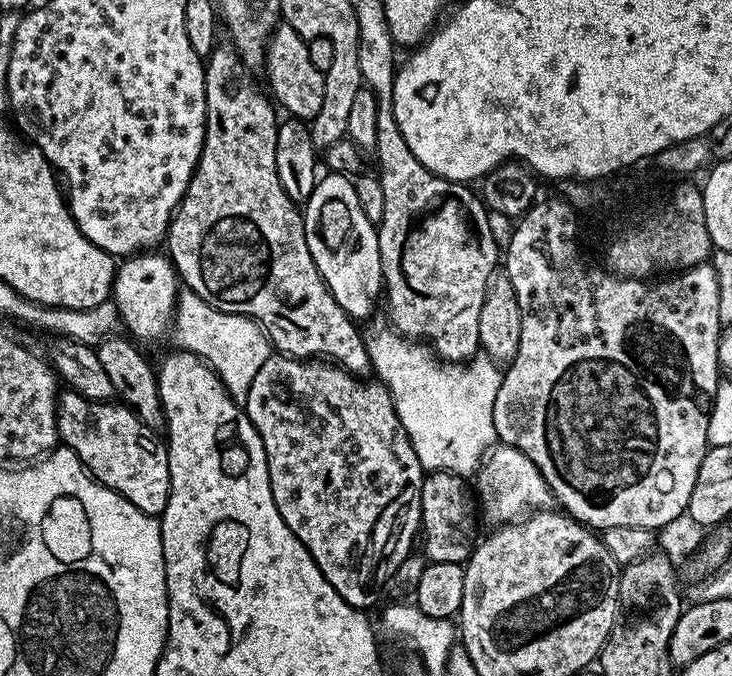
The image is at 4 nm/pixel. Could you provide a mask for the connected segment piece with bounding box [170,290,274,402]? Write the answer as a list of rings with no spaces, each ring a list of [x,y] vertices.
[[[190,290],[181,291],[177,295],[170,332],[173,337],[176,335],[175,347],[193,352],[208,363],[216,371],[216,377],[224,384],[224,389],[237,402],[247,401],[254,374],[262,370],[262,362],[266,362],[274,352],[268,335],[255,320],[218,310]]]

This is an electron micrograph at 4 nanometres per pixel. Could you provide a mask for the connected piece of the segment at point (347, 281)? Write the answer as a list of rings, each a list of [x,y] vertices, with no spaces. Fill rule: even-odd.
[[[338,172],[321,175],[314,194],[303,205],[302,215],[310,258],[314,258],[318,274],[322,274],[330,294],[334,294],[334,302],[338,302],[338,306],[342,306],[353,320],[367,321],[376,308],[376,299],[379,296],[381,299],[384,275],[378,254],[377,225],[366,218],[353,181]]]

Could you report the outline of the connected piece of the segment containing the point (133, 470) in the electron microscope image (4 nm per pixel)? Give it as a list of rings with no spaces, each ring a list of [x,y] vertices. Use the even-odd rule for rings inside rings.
[[[71,390],[59,393],[56,401],[56,435],[59,443],[66,448],[72,448],[74,454],[82,461],[88,473],[100,484],[105,484],[122,498],[126,498],[138,510],[148,516],[157,518],[166,510],[166,502],[170,494],[170,466],[168,465],[168,450],[163,439],[150,426],[138,419],[131,408],[120,402],[107,400],[87,400],[82,394]]]

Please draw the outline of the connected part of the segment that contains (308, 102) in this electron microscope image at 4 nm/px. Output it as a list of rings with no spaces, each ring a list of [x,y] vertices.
[[[281,22],[272,31],[272,36],[268,39],[263,71],[268,72],[267,87],[275,103],[281,109],[284,107],[289,117],[305,122],[311,122],[315,118],[325,97],[326,76],[318,70],[318,66],[314,66],[314,62],[310,62],[308,41],[298,34],[298,30],[294,30],[294,26]]]

